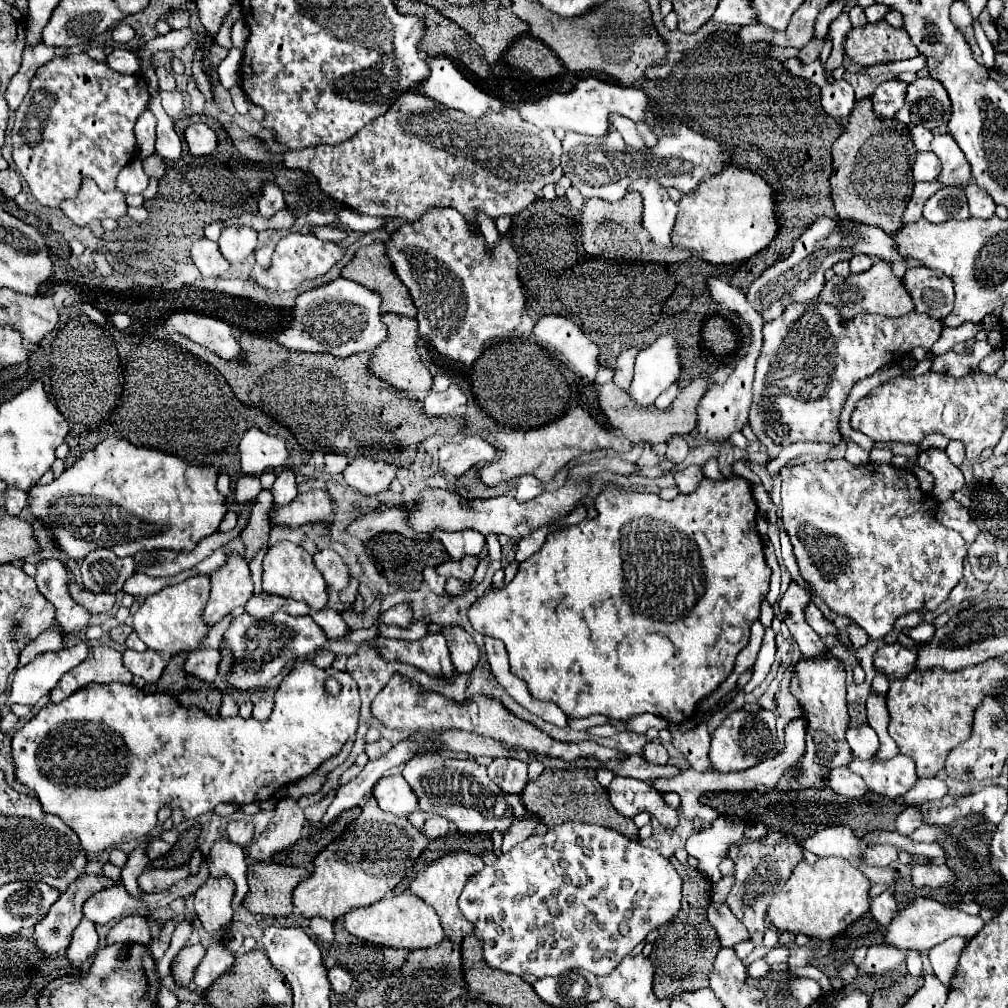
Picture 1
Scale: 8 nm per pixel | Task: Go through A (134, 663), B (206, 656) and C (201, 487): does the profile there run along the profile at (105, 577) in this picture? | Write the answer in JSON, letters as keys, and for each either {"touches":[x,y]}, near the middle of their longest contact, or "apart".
{"A":"apart","B":"apart","C":{"touches":[109,549]}}

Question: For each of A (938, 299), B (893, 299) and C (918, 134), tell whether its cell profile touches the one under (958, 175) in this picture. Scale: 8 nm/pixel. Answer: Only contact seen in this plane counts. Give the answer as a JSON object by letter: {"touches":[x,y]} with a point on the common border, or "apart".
{"A":"apart","B":"apart","C":{"touches":[930,142]}}

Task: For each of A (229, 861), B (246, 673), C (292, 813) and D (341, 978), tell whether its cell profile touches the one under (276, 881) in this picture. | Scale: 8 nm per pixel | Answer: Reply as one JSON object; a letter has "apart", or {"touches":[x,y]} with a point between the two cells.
{"A":{"touches":[247,883]},"B":"apart","C":{"touches":[259,860]},"D":"apart"}

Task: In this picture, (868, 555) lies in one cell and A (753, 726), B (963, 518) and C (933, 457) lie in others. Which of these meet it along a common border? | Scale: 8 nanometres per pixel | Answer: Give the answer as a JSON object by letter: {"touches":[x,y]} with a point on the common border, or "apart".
{"A":"apart","B":{"touches":[949,527]},"C":{"touches":[935,498]}}

